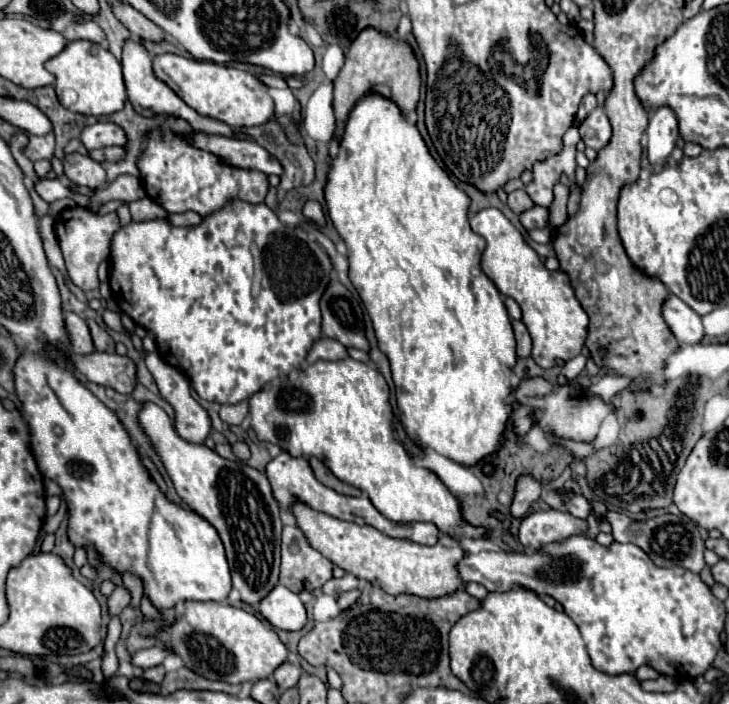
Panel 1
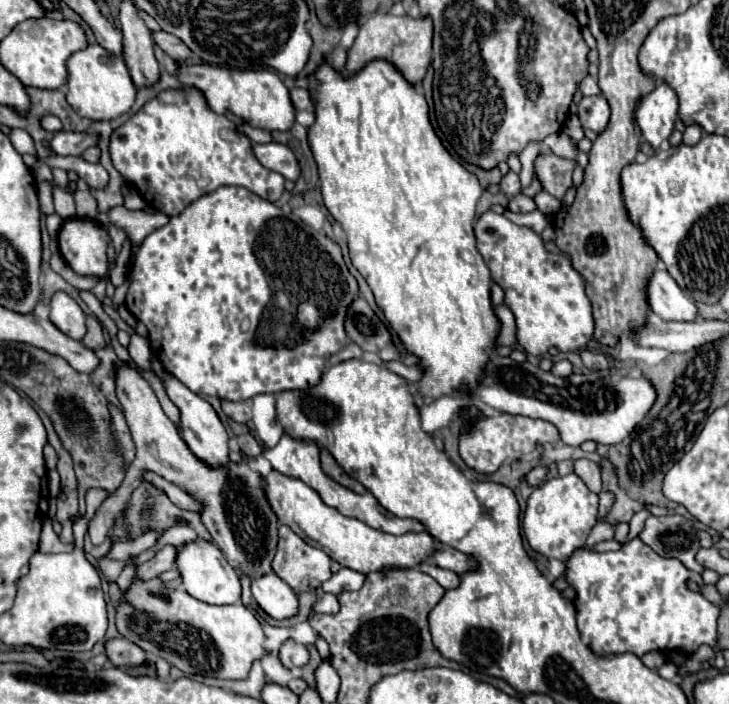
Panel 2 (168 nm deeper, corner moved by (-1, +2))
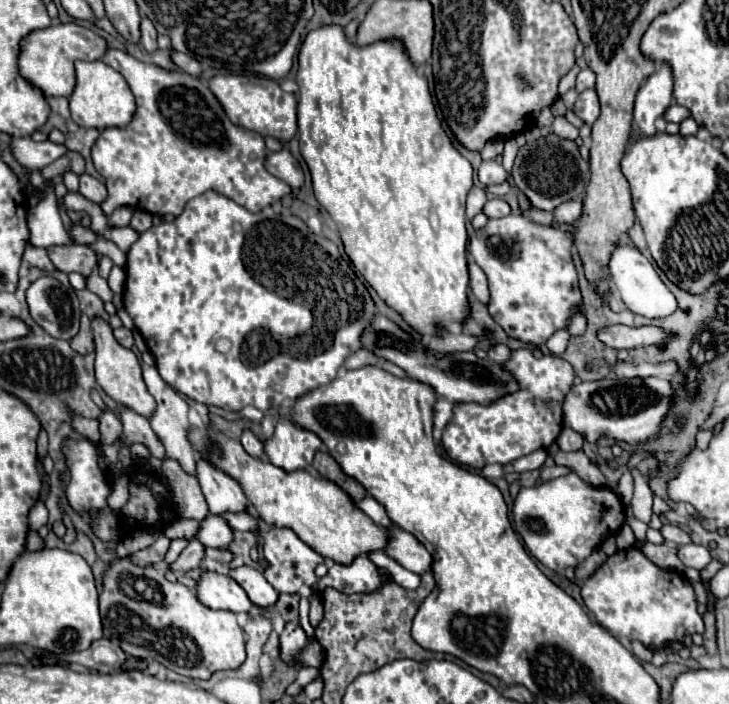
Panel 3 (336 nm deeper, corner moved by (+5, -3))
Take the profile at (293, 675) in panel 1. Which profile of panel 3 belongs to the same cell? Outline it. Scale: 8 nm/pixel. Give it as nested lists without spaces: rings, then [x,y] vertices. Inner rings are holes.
[[[288,622],[282,636],[280,636],[280,652],[286,658],[296,658],[306,644],[308,644],[308,638],[306,638],[304,630],[300,628],[300,624]]]

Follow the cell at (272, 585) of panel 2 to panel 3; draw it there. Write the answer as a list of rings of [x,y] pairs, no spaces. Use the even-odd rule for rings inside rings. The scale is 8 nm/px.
[[[242,566],[230,572],[230,576],[244,588],[244,592],[248,594],[250,602],[260,606],[260,608],[270,608],[278,602],[278,592],[276,588],[264,578],[264,574],[256,568],[250,566]]]

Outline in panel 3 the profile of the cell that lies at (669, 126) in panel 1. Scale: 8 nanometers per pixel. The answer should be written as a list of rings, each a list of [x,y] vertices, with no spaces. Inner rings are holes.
[[[660,64],[658,70],[642,84],[634,104],[634,122],[644,136],[654,136],[654,122],[664,116],[672,104],[672,72],[668,64]]]

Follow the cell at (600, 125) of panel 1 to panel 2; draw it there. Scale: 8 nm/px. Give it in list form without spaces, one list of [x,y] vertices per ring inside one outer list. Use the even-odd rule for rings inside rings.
[[[604,95],[582,97],[578,105],[578,117],[584,129],[592,129],[594,133],[604,131],[608,125],[608,117],[610,117],[610,109],[608,109]]]

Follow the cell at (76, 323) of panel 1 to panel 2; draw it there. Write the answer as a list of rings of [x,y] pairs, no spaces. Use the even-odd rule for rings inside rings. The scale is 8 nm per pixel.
[[[56,291],[50,299],[50,321],[68,337],[80,341],[86,333],[86,317],[80,305],[64,291]]]

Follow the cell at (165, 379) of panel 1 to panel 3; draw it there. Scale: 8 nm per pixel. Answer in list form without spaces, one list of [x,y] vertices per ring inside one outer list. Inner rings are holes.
[[[196,458],[196,476],[212,514],[220,514],[226,510],[230,512],[246,510],[248,500],[240,484],[226,472],[218,470],[212,462],[206,462],[204,458]]]

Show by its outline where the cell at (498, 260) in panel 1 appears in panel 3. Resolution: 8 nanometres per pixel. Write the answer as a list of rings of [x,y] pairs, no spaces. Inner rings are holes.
[[[516,212],[488,220],[484,228],[470,236],[468,250],[488,278],[488,312],[510,338],[538,348],[546,344],[556,330],[566,328],[570,336],[582,336],[586,332],[586,312],[570,254],[570,232],[534,224],[530,218]]]

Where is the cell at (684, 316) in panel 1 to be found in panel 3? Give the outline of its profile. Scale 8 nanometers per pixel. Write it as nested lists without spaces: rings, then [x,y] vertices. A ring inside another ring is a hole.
[[[618,244],[610,258],[610,276],[612,276],[614,290],[620,292],[630,312],[640,314],[644,318],[666,318],[678,310],[678,302],[674,294],[666,288],[666,284],[660,280],[654,266],[638,248],[630,244]]]

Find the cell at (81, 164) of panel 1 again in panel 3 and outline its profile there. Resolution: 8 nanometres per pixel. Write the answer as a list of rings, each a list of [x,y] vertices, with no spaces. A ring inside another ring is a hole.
[[[82,174],[82,176],[80,176],[80,194],[82,194],[84,198],[88,198],[90,202],[100,204],[100,202],[106,200],[106,186],[104,186],[100,180],[96,180],[94,176]]]

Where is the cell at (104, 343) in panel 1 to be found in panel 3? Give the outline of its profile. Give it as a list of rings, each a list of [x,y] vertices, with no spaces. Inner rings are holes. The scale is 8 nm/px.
[[[82,316],[80,332],[70,340],[70,344],[72,344],[72,348],[74,348],[78,354],[94,352],[94,336],[92,336],[92,326],[90,326],[88,316]]]

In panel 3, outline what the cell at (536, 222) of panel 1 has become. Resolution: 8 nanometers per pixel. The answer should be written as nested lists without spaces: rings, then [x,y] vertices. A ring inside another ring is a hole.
[[[502,198],[488,200],[486,206],[484,206],[484,214],[486,214],[488,218],[502,218],[502,216],[506,216],[506,214],[510,214],[510,212],[512,212],[512,208],[510,208],[508,202],[502,200]]]

